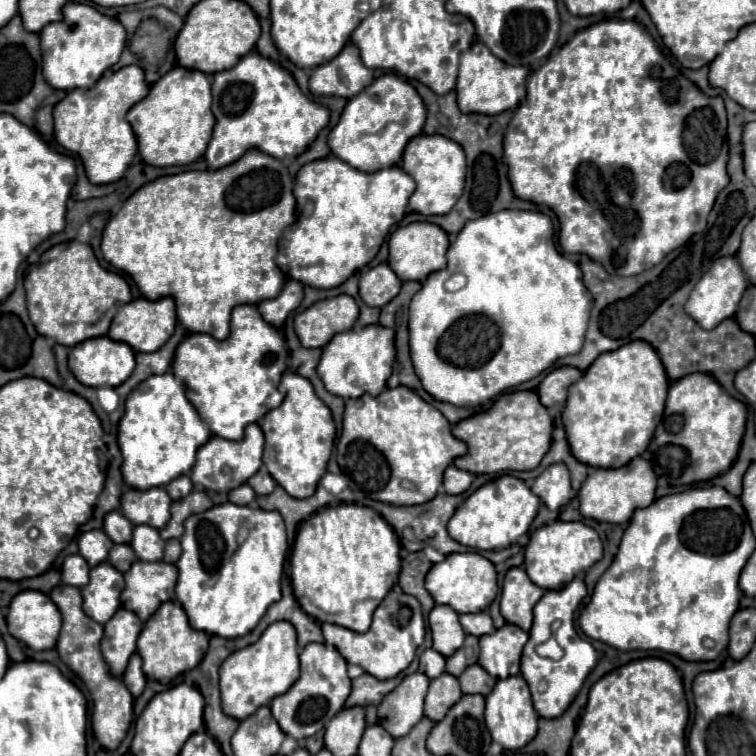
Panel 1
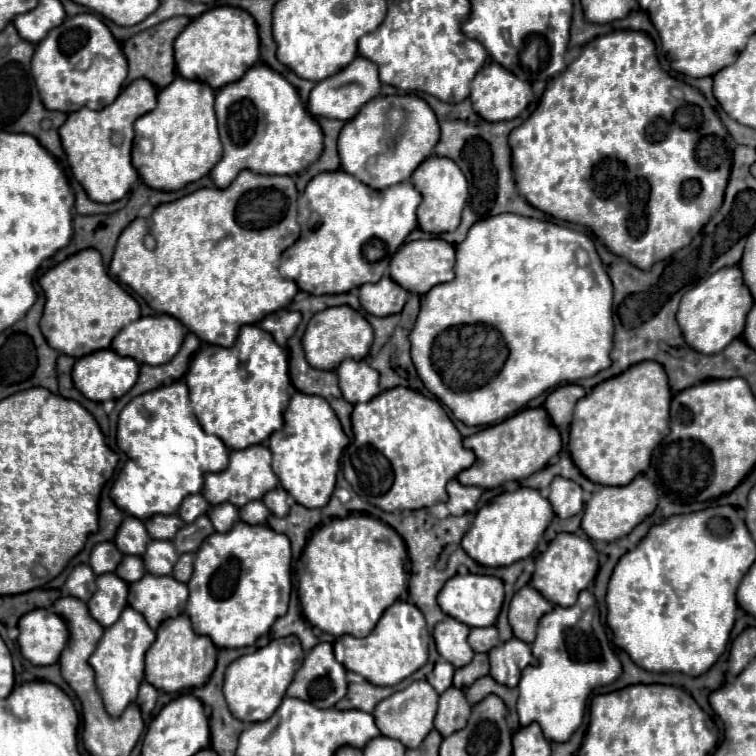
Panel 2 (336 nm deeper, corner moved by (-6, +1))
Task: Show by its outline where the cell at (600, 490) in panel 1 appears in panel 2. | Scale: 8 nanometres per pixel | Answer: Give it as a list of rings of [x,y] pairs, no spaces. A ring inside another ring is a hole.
[[[637,475],[631,483],[623,487],[603,485],[599,487],[599,491],[591,495],[591,499],[585,505],[581,529],[587,533],[591,541],[605,541],[605,543],[615,541],[619,537],[625,537],[637,523],[641,523],[647,515],[651,515],[657,507],[657,499],[659,499],[657,489],[653,481],[647,479],[645,475]]]

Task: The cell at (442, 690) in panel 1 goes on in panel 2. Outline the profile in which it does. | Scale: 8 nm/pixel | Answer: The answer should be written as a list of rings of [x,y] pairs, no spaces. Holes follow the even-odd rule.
[[[449,687],[439,697],[439,711],[435,715],[435,729],[443,737],[447,737],[447,735],[463,729],[463,725],[467,725],[469,713],[471,713],[471,707],[469,707],[463,691]]]

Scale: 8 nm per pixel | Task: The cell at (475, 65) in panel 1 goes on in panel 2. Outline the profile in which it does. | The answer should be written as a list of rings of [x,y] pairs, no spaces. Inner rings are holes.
[[[491,61],[487,65],[483,65],[479,69],[479,73],[475,75],[473,83],[471,83],[471,103],[473,109],[485,119],[485,121],[507,121],[507,119],[515,119],[531,101],[533,91],[531,85],[527,81],[519,81],[519,77],[515,77],[511,71],[503,69],[503,65]]]

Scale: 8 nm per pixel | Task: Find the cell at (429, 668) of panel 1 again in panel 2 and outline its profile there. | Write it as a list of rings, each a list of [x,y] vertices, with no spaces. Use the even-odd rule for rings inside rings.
[[[439,659],[435,663],[435,669],[433,673],[427,677],[427,681],[433,685],[433,689],[437,693],[443,693],[445,689],[451,687],[451,681],[453,681],[453,673],[455,673],[455,667],[443,659]]]

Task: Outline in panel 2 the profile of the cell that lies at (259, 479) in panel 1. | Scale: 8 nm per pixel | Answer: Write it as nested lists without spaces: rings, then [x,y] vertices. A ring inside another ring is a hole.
[[[277,485],[275,489],[271,489],[271,493],[265,493],[265,495],[263,495],[263,503],[269,507],[269,511],[271,511],[273,515],[285,517],[293,501],[291,501],[289,493],[287,493],[281,485]]]

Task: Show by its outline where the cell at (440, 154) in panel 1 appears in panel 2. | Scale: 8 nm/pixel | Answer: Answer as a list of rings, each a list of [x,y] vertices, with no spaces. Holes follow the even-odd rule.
[[[431,155],[415,169],[415,173],[411,175],[411,183],[423,195],[423,201],[417,209],[419,227],[423,231],[435,233],[435,235],[445,233],[445,231],[455,231],[461,221],[461,211],[463,211],[463,205],[469,195],[467,179],[461,173],[461,169],[455,165],[455,161],[451,161],[449,157]]]

